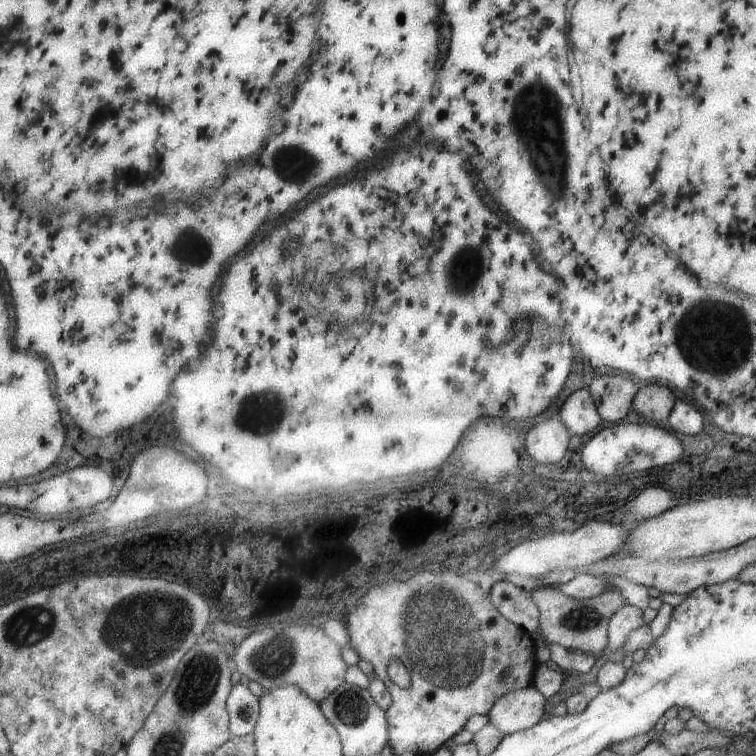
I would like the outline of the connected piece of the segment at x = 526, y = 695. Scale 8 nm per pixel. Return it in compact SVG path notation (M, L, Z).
M528 686L509 692L489 714L491 722L502 728L506 735L537 725L544 714L546 698L537 686Z

